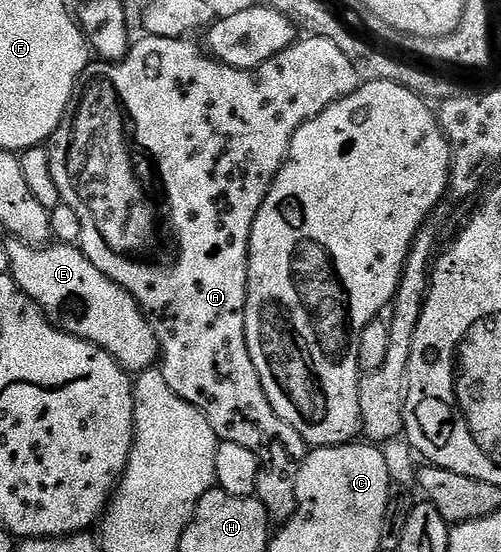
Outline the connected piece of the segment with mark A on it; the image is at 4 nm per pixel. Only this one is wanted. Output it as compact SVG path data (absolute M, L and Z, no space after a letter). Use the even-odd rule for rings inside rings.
M148 35L142 36L142 41L134 40L130 44L128 53L121 61L116 63L93 63L85 70L83 74L83 89L85 85L85 94L81 97L81 106L77 109L77 118L73 121L73 138L69 141L69 150L65 153L65 165L69 169L77 169L77 177L81 181L64 181L58 180L57 187L61 196L61 204L71 207L71 211L75 211L75 215L79 215L79 227L81 228L81 239L79 248L85 257L99 271L103 271L103 275L107 275L119 287L123 287L137 301L137 306L141 308L141 312L149 318L149 328L153 330L154 337L157 338L159 346L159 368L163 379L167 379L167 387L171 387L171 391L175 391L175 395L179 395L179 399L183 399L187 403L191 403L196 409L207 419L207 423L211 423L211 427L215 431L218 442L230 441L231 443L239 443L239 447L247 447L257 456L257 462L261 465L261 470L257 476L257 491L256 498L258 501L265 503L265 510L269 513L270 522L284 523L289 520L289 516L297 509L297 496L295 495L295 487L297 486L297 472L301 470L301 462L307 456L307 446L305 440L297 434L295 427L291 427L287 423L283 423L283 419L279 419L279 415L275 415L275 411L271 407L271 403L267 399L267 395L263 391L263 383L259 379L259 375L255 371L255 363L251 363L251 355L249 354L250 342L245 341L247 330L245 328L245 300L247 299L247 283L249 282L249 236L251 235L251 227L255 223L255 215L259 211L259 207L263 203L263 199L269 194L269 188L273 186L273 181L277 177L277 172L284 165L286 156L289 152L289 140L295 135L295 131L303 124L307 123L315 115L319 115L329 105L334 105L339 99L343 99L347 95L351 95L357 90L359 78L355 67L351 67L351 59L347 59L347 55L343 55L343 51L339 51L339 47L331 39L326 37L318 37L310 35L309 38L298 39L293 42L291 47L287 47L279 55L275 55L271 59L267 59L267 63L263 63L257 69L236 69L230 65L225 65L222 61L217 61L215 65L203 65L199 63L199 73L203 77L205 71L205 87L207 87L207 95L195 95L195 55L187 55L189 47L187 47L187 39L182 37L177 38L157 38Z

